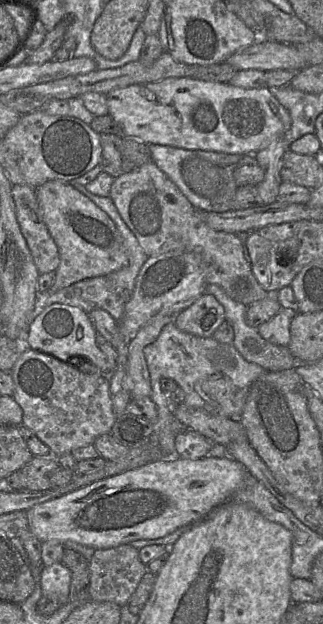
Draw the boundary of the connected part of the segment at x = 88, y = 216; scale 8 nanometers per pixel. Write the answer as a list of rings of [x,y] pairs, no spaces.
[[[47,181],[36,188],[36,195],[44,223],[58,247],[60,264],[55,271],[55,281],[50,289],[44,293],[37,291],[34,307],[29,312],[29,324],[46,307],[46,300],[51,293],[84,279],[115,272],[128,264],[123,239],[114,222],[69,182]]]

